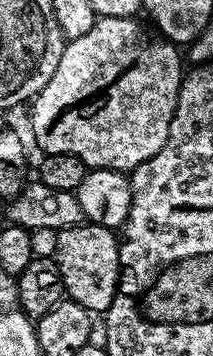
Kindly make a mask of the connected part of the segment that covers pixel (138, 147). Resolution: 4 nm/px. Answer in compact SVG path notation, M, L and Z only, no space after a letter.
M99 17L85 35L64 44L53 79L29 105L31 133L44 154L68 153L77 155L91 169L130 171L161 151L169 135L169 123L173 123L185 68L179 62L180 50L172 42L137 22L135 17Z

